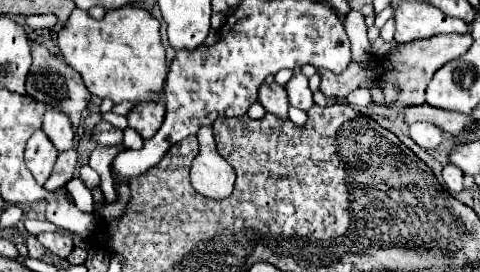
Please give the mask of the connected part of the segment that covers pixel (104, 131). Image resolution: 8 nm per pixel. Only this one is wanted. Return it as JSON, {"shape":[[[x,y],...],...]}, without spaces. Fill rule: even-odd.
{"shape":[[[99,122],[93,130],[91,130],[91,140],[99,146],[113,146],[113,144],[121,144],[123,142],[123,130],[111,126],[109,122]]]}

